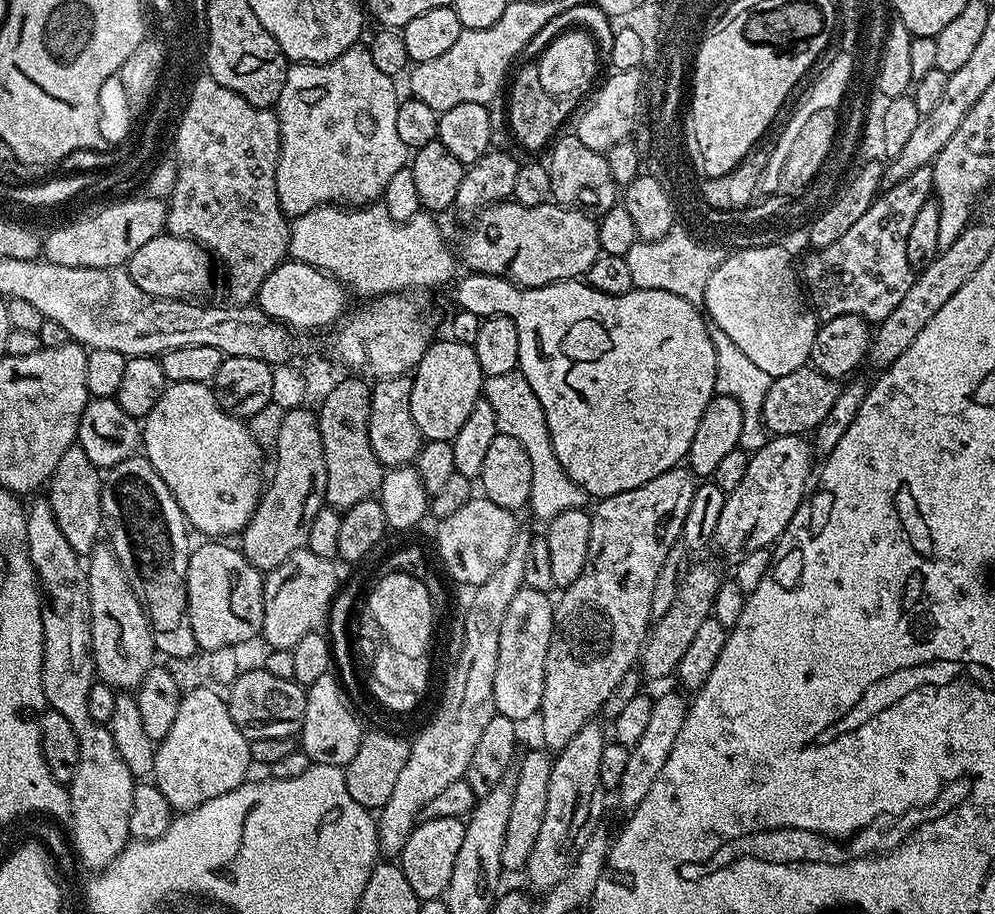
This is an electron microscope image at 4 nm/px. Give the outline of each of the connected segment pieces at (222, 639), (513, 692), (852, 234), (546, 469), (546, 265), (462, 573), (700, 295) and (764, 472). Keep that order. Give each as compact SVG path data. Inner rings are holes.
M204 542L201 548L193 547L188 557L188 613L190 614L190 626L194 626L194 638L197 649L205 653L218 650L222 646L238 646L238 642L250 642L250 638L259 636L262 633L262 618L264 617L264 576L252 563L245 558L239 547L232 548L228 542Z
M520 588L518 594L506 609L506 618L502 618L502 634L498 634L498 666L494 670L494 706L499 715L517 722L523 722L537 715L542 702L542 686L546 678L546 650L550 650L552 633L553 601L549 593L533 588Z
M931 167L914 170L902 182L887 185L870 210L838 242L807 253L804 270L802 266L802 284L812 311L821 321L842 314L858 314L863 320L879 322L906 298L906 290L910 290L914 279L910 258L906 258L906 238L918 210L933 196Z
M518 370L510 374L494 374L487 377L482 389L482 398L494 406L494 422L496 431L501 436L509 436L520 443L522 450L530 458L530 498L527 507L541 522L547 522L566 510L584 508L586 493L581 490L562 470L562 462L558 462L558 454L554 454L554 446L550 438L550 430L546 426L546 414L542 410L542 402L538 402L538 394L530 390L530 382Z
M515 202L492 204L475 217L468 233L460 240L458 260L468 272L481 272L504 276L521 288L541 288L559 280L583 277L602 255L598 240L598 223L589 213L579 208L565 208L563 204L549 202L542 206L522 206Z
M473 498L466 502L466 506L461 506L459 510L450 514L450 518L439 521L436 528L436 548L440 551L440 556L444 559L444 564L448 567L448 572L460 584L475 586L486 582L502 562L506 562L506 554L510 554L510 546L514 542L518 531L518 525L514 517L513 509L503 508L487 498Z
M674 227L657 240L636 239L634 246L630 246L630 250L626 250L623 256L630 270L633 288L666 290L697 306L703 305L709 295L710 281L715 270L712 264L718 267L725 257L725 253L718 247L713 252L704 252L704 247L696 248L696 244L688 244L688 236Z
M803 435L798 436L772 436L758 451L751 453L746 466L746 474L742 483L733 492L724 497L722 514L718 518L718 527L714 529L714 538L711 547L717 548L729 562L735 562L744 557L745 552L753 552L759 548L768 548L779 541L780 535L786 530L790 518L800 509L806 499L804 487L808 484L808 475L813 475L814 448L808 444Z

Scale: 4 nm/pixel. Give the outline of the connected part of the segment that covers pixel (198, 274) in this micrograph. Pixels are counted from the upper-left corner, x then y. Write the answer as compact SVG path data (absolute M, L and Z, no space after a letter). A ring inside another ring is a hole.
M161 234L150 238L150 242L146 242L146 246L141 246L138 250L134 250L134 254L129 258L126 270L130 274L130 278L138 285L138 290L146 290L146 294L154 294L158 298L166 298L167 300L183 300L185 298L200 298L200 295L207 290L212 284L212 264L214 268L214 260L207 248L203 248L201 244L196 244L193 240L187 240L181 236L170 236Z

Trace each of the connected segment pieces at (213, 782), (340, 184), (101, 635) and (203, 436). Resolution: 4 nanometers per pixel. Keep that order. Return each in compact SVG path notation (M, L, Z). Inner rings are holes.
M215 687L192 688L180 697L178 714L174 717L174 727L170 734L156 744L156 761L152 767L154 783L162 794L166 794L166 802L177 812L189 812L206 802L210 798L218 798L218 794L230 794L239 784L249 779L248 767L253 767L252 749L250 741L234 726L234 718L230 718L227 699L220 696Z
M363 43L325 64L293 63L286 86L274 105L280 123L280 157L276 167L278 202L284 215L295 218L323 204L363 206L379 201L386 182L409 163L410 150L398 135L397 81L374 66L374 58Z
M97 543L92 549L86 560L86 575L90 602L90 638L96 675L113 690L135 690L154 667L152 656L157 655L148 615L138 602L114 550L107 543Z
M198 382L169 383L162 398L154 402L154 410L150 410L150 414L143 417L143 455L173 492L184 519L195 531L197 528L204 538L235 537L243 532L250 518L256 513L262 495L260 444L244 424L247 423L229 411L208 384Z

